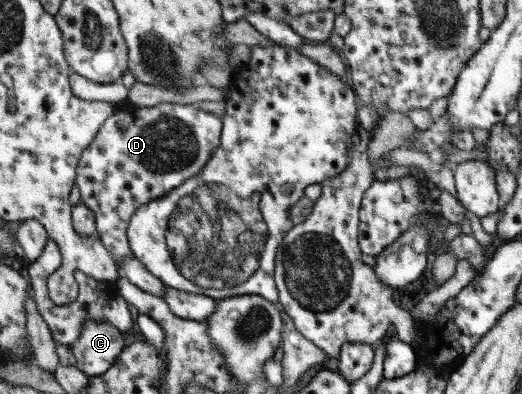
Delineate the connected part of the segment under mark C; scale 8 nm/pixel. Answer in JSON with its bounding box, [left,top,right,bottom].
[69,321,128,377]

